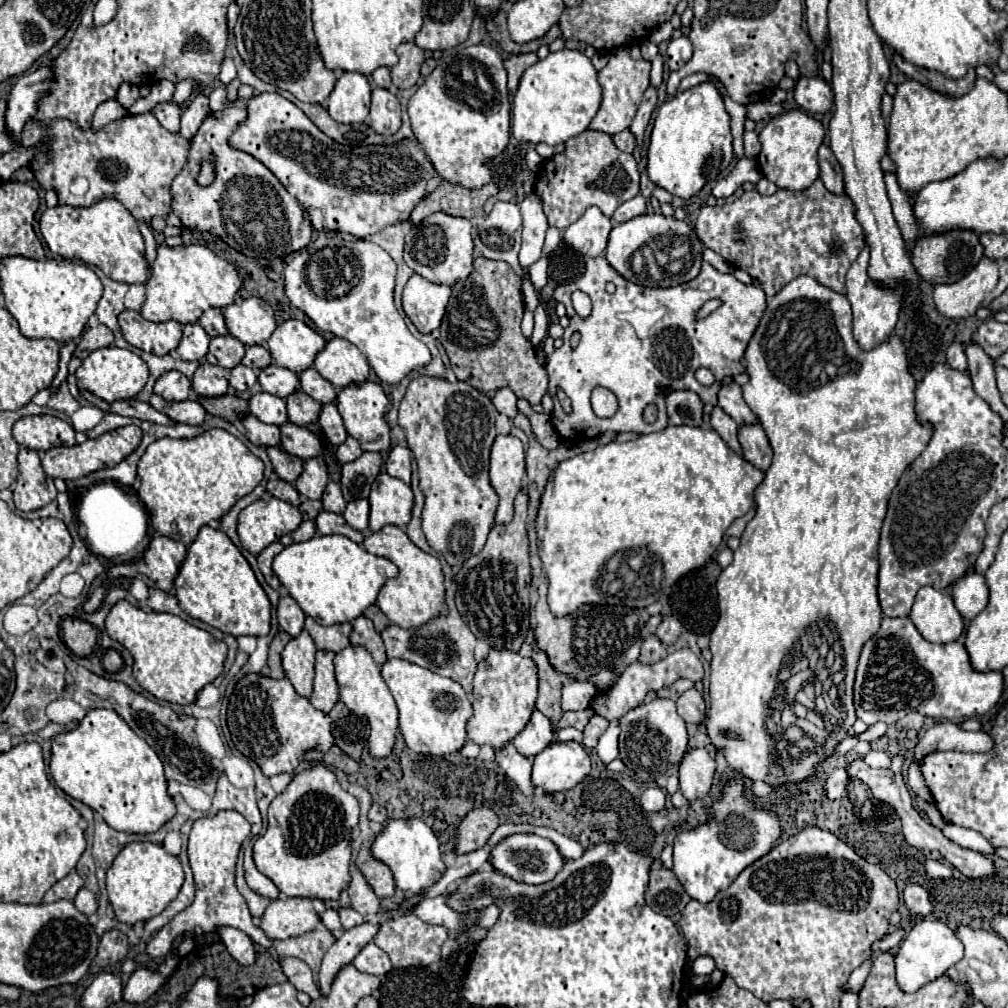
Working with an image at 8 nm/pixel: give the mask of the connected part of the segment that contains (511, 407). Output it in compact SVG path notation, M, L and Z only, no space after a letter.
M504 387L504 389L498 389L496 395L492 397L492 403L494 407L498 409L498 413L514 419L518 415L518 409L516 409L516 395L512 389Z

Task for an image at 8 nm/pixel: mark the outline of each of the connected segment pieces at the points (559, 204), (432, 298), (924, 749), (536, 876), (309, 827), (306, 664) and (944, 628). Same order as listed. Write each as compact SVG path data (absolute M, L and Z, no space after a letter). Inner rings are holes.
M586 129L578 137L568 139L562 153L552 155L552 159L544 163L542 179L536 181L534 191L542 199L548 225L556 229L566 229L592 205L596 205L606 217L612 217L620 203L638 195L640 173L636 159L630 153L620 151L608 133ZM554 161L556 167L550 173L548 169L550 165L554 165Z
M416 273L410 277L402 293L404 311L420 333L432 333L440 327L448 299L448 285L430 283Z
M944 721L930 727L916 743L914 747L914 761L920 763L926 755L934 751L972 751L972 753L984 753L992 749L994 741L984 731L962 731L956 723Z
M510 835L492 849L494 869L498 869L500 873L512 877L514 881L522 881L522 883L536 883L536 885L546 883L546 881L554 879L554 875L558 871L562 871L564 863L566 861L560 855L558 847L550 839L544 839L538 835Z
M322 763L312 765L292 775L288 787L276 795L268 807L268 829L254 843L254 863L286 897L310 897L310 899L338 899L340 891L350 883L350 843L352 831L358 825L358 801L344 791L336 775ZM276 821L282 833L282 841L276 841Z
M306 629L298 637L290 639L282 651L284 673L290 679L296 693L302 697L310 697L312 693L314 655L316 655L316 645Z
M922 587L918 591L910 619L920 635L930 643L952 643L964 629L952 597L934 587Z

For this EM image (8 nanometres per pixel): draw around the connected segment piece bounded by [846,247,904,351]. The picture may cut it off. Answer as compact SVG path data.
M864 247L860 251L858 259L848 269L848 275L846 275L846 297L848 297L850 305L852 305L854 339L860 345L862 351L870 351L870 349L874 349L876 345L884 343L890 337L890 333L894 331L894 325L898 321L898 313L900 313L902 297L904 297L904 289L902 287L898 287L898 289L884 289L884 287L876 285L868 277L868 273L866 273L868 257L870 257L868 247Z

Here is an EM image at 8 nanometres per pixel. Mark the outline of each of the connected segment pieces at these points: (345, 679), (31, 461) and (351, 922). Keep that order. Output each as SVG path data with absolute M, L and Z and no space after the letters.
M350 643L348 647L336 653L334 671L336 671L338 689L340 689L340 699L346 703L350 711L366 717L370 723L370 755L372 757L390 755L394 739L396 739L396 729L398 729L398 709L372 655L366 651L364 645Z
M22 447L18 451L18 479L14 489L14 505L20 511L32 511L48 505L56 497L56 487L52 477L42 469L40 457L36 451Z
M340 907L338 915L340 915L340 923L342 923L344 929L352 929L352 927L364 923L364 917L352 907Z

